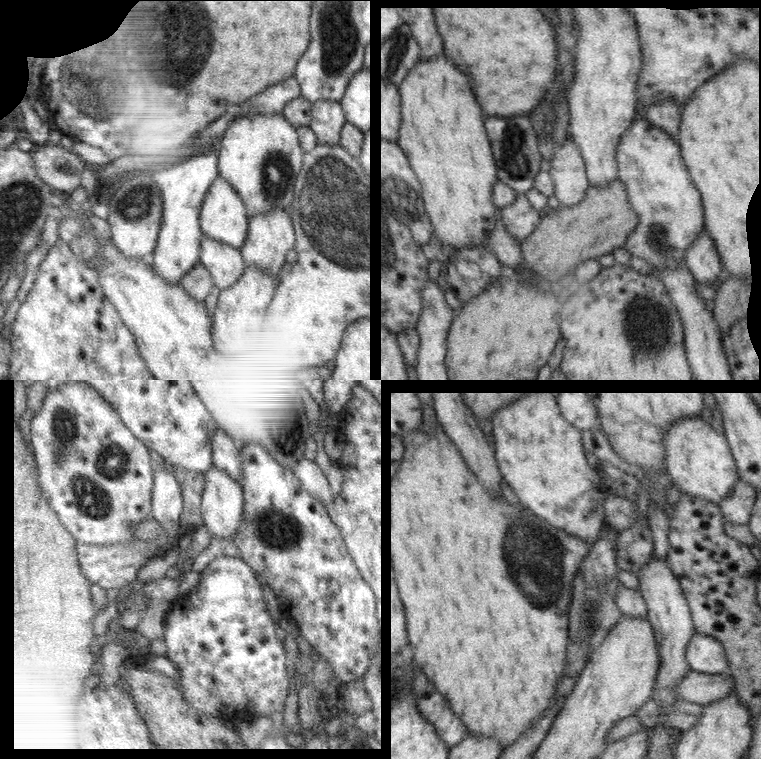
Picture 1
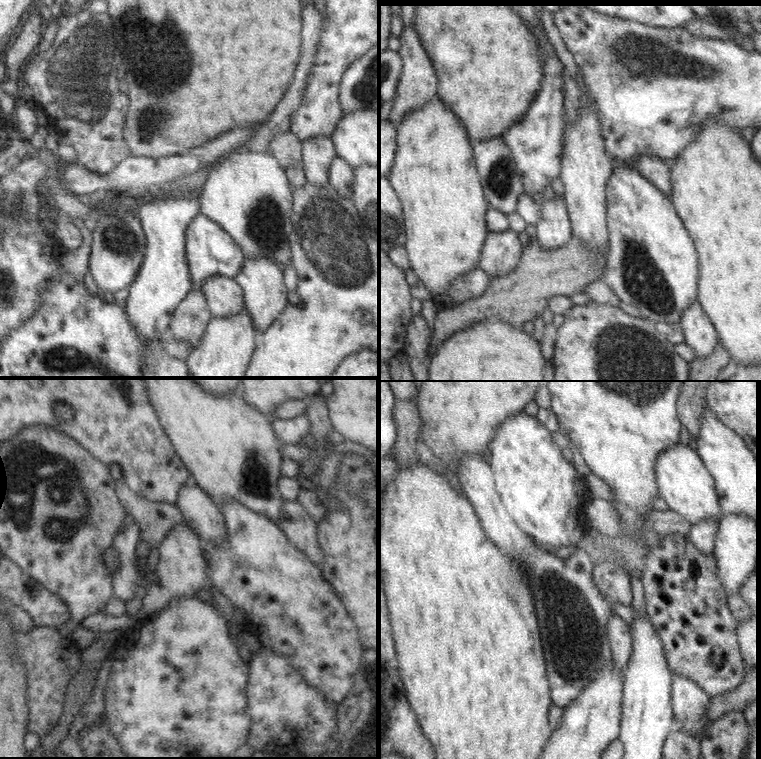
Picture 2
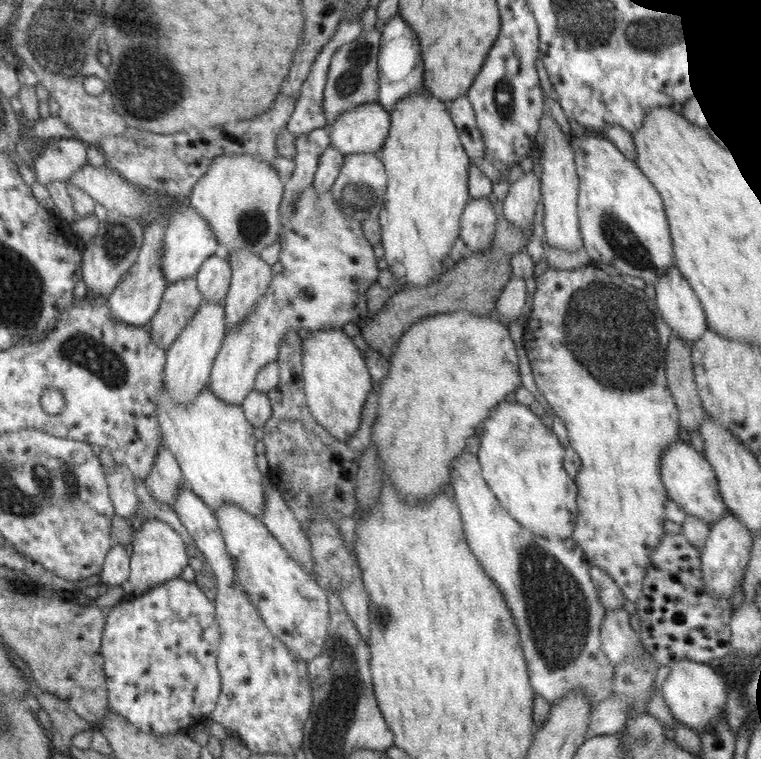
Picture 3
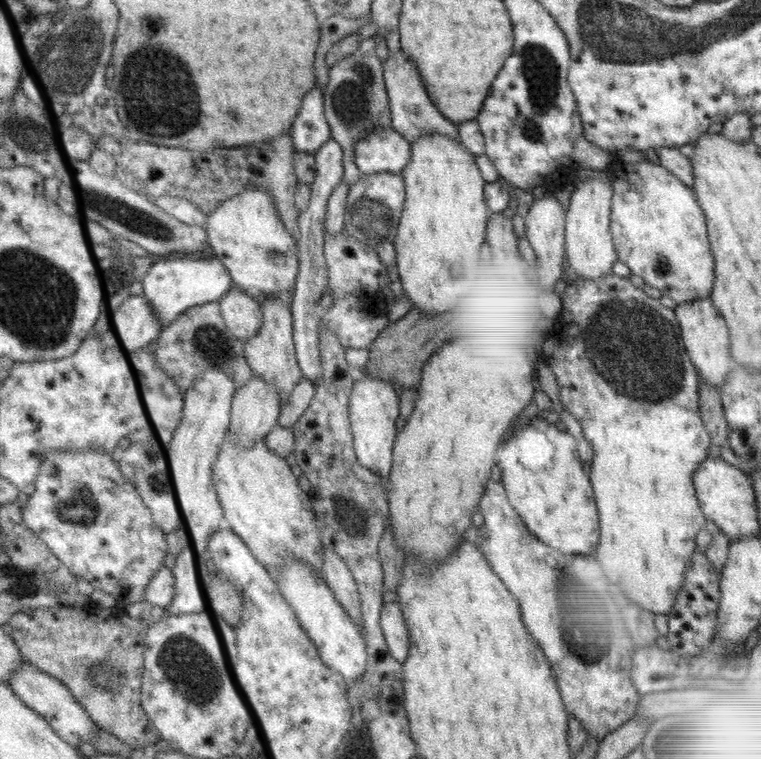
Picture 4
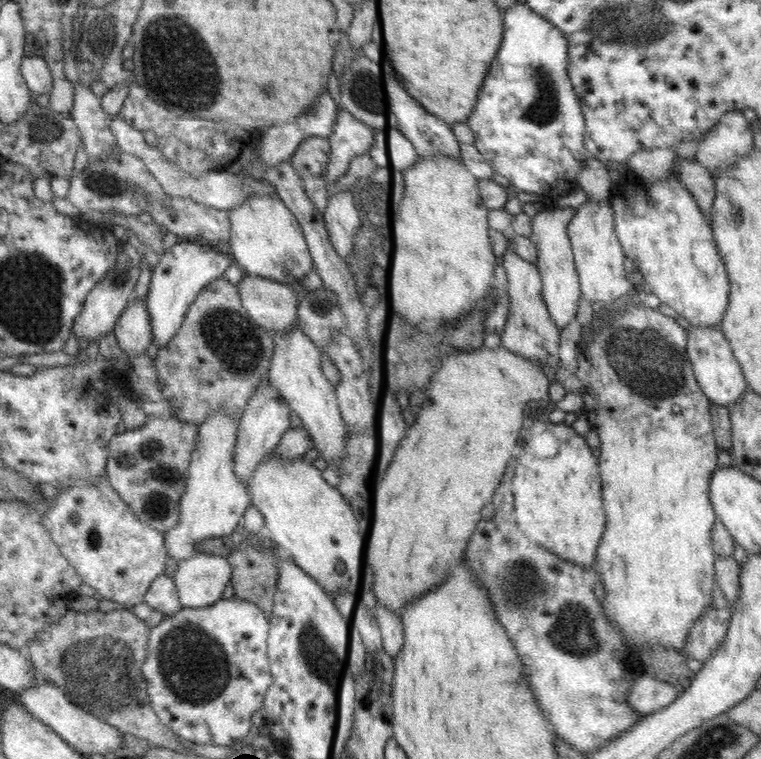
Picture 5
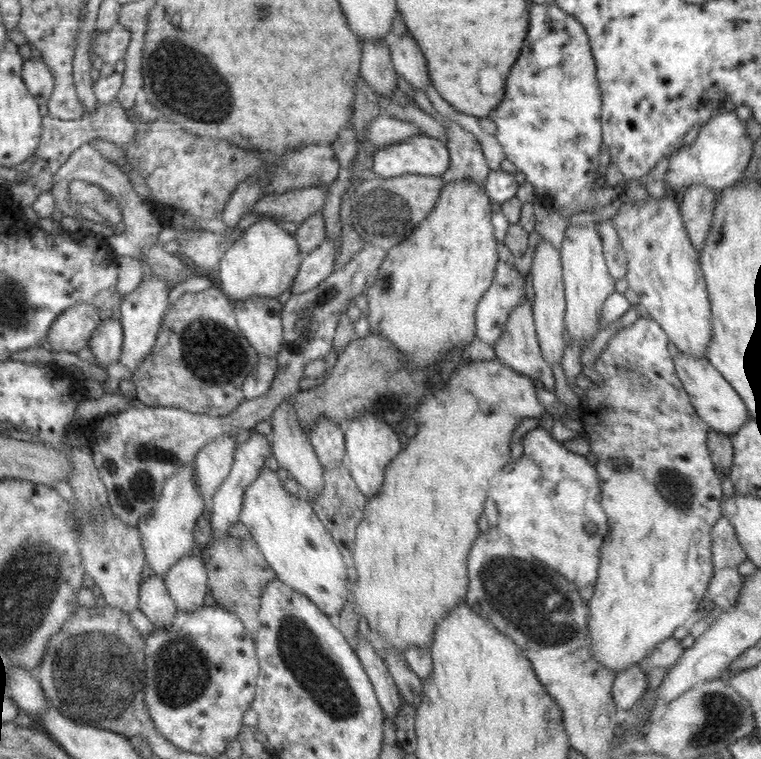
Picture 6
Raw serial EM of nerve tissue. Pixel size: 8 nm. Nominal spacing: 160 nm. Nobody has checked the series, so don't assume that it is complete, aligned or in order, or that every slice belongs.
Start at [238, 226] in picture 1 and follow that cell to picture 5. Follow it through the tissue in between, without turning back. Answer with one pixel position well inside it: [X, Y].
[182, 272]

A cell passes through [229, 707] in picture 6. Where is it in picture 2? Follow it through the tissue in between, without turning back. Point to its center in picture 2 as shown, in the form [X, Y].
[174, 696]

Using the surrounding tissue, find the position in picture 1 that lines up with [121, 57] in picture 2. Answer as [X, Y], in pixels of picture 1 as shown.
[129, 46]

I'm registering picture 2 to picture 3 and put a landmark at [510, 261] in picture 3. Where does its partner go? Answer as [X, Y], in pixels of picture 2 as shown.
[532, 297]

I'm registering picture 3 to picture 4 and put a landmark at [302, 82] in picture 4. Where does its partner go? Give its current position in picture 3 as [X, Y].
[296, 79]

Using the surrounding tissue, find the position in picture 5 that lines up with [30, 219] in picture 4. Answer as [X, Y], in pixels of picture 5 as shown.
[29, 207]

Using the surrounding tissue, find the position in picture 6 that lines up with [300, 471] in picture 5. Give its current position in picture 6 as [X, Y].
[270, 466]

